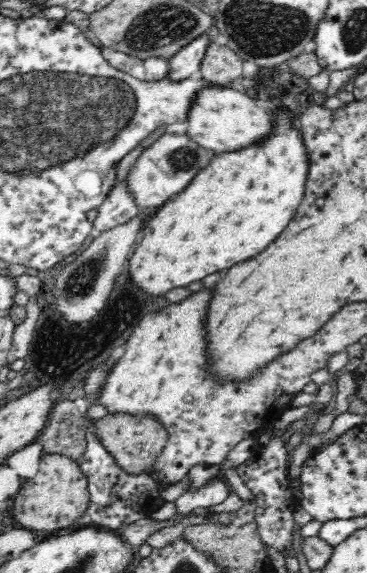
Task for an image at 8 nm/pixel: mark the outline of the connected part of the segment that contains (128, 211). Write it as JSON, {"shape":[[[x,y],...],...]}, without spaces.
{"shape":[[[121,181],[116,183],[97,210],[92,226],[102,232],[128,222],[140,213],[141,208],[137,206],[135,198],[130,193],[128,182]]]}

